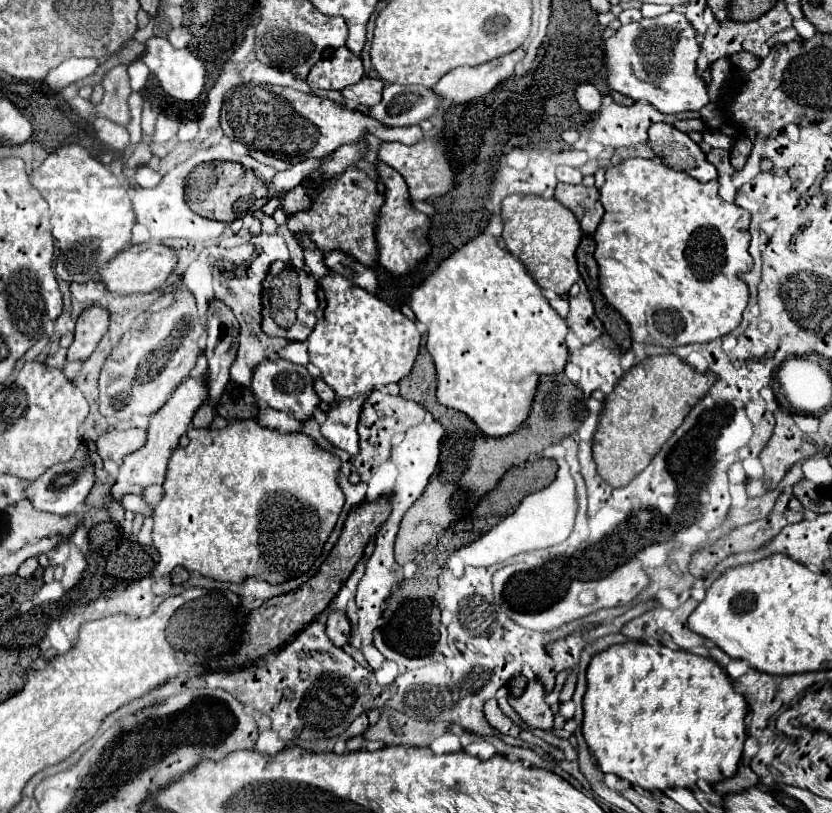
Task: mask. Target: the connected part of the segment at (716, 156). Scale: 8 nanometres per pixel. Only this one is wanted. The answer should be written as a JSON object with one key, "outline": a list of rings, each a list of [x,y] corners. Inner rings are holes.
{"outline":[[[710,149],[710,153],[706,153],[706,159],[718,169],[718,173],[734,173],[734,167],[730,165],[730,155],[726,149]]]}

